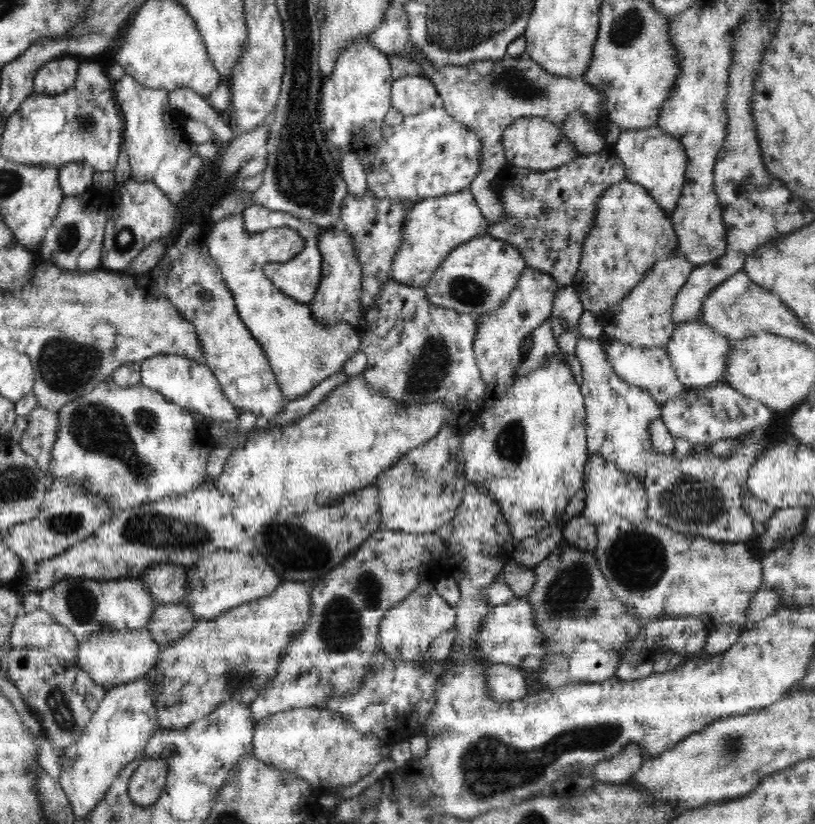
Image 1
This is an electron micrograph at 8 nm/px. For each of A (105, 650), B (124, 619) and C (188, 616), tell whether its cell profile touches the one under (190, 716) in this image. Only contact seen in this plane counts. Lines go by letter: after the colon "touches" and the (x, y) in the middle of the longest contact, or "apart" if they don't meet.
A: touches (159, 658)
B: apart
C: touches (181, 637)

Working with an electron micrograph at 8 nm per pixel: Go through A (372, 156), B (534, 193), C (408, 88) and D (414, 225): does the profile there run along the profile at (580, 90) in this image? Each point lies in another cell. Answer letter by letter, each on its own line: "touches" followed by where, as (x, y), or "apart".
A: touches (477, 135)
B: touches (504, 211)
C: touches (433, 88)
D: touches (478, 205)

